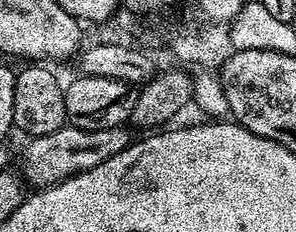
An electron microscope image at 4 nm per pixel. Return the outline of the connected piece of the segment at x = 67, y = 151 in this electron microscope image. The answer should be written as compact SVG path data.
M67 124L61 129L52 131L52 135L31 137L25 142L26 150L22 153L20 166L25 184L34 185L30 187L57 185L59 181L66 181L69 177L88 171L92 167L100 167L100 163L112 159L112 155L120 155L120 151L124 151L132 144L129 132L131 133L131 130L122 125L86 130Z

